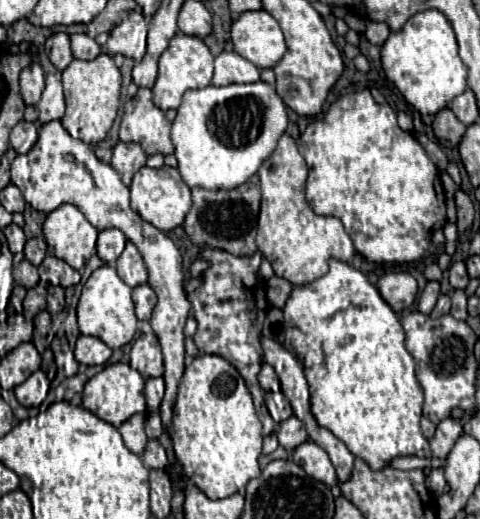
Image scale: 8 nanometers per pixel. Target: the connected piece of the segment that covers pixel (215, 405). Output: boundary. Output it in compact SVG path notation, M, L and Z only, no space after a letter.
M216 354L196 356L192 364L186 366L184 378L178 388L172 418L172 446L188 480L196 484L212 500L232 496L234 492L244 492L248 480L260 476L258 456L262 452L262 438L264 438L262 424L258 420L252 396L240 372L222 356Z

